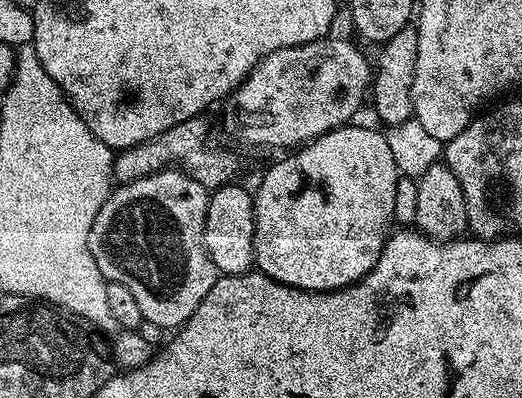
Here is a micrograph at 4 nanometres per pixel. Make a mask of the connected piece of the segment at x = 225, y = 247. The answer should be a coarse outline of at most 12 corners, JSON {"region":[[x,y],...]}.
{"region":[[239,185],[207,199],[203,243],[220,275],[255,266],[255,199]]}

